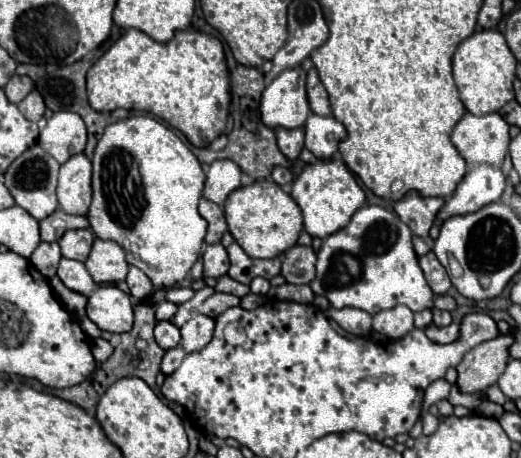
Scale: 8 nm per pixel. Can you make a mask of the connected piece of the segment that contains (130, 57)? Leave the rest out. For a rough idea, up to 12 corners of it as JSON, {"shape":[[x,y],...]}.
{"shape":[[129,28],[87,72],[89,104],[151,112],[197,146],[223,134],[219,38]]}

